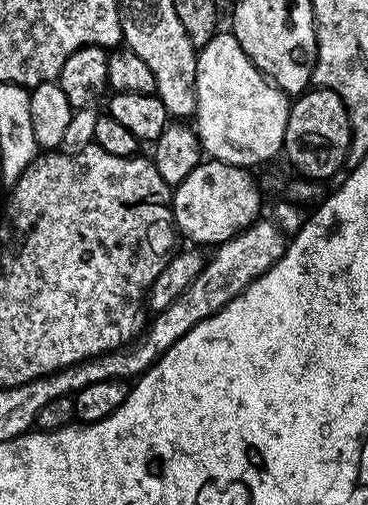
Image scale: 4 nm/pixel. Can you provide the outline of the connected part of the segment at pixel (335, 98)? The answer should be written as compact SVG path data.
M323 87L307 89L297 96L290 104L288 125L284 129L282 151L284 159L286 155L287 161L298 170L295 172L304 179L323 181L322 179L332 178L338 170L343 170L346 155L350 152L350 118L341 97L332 93L332 89L324 89Z

